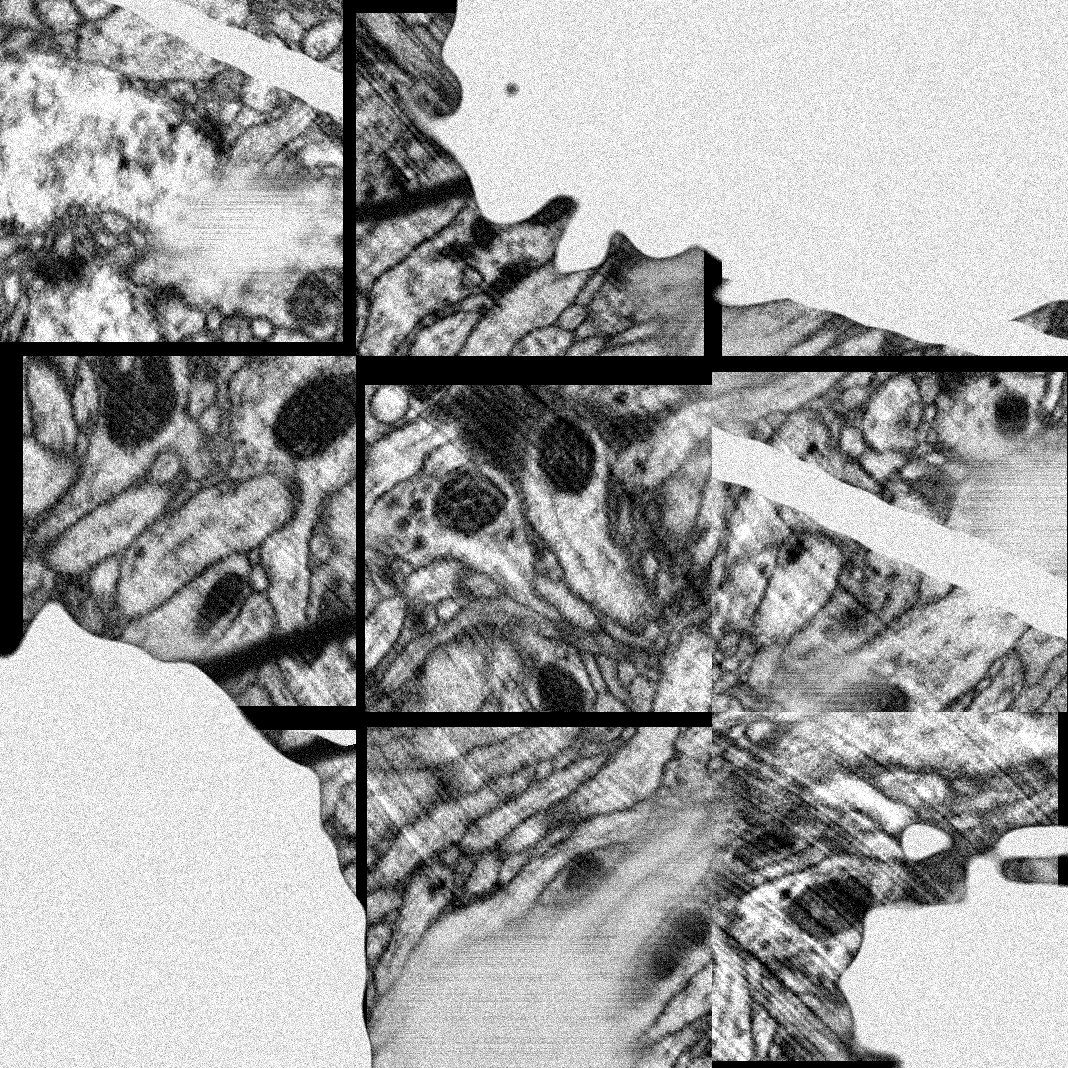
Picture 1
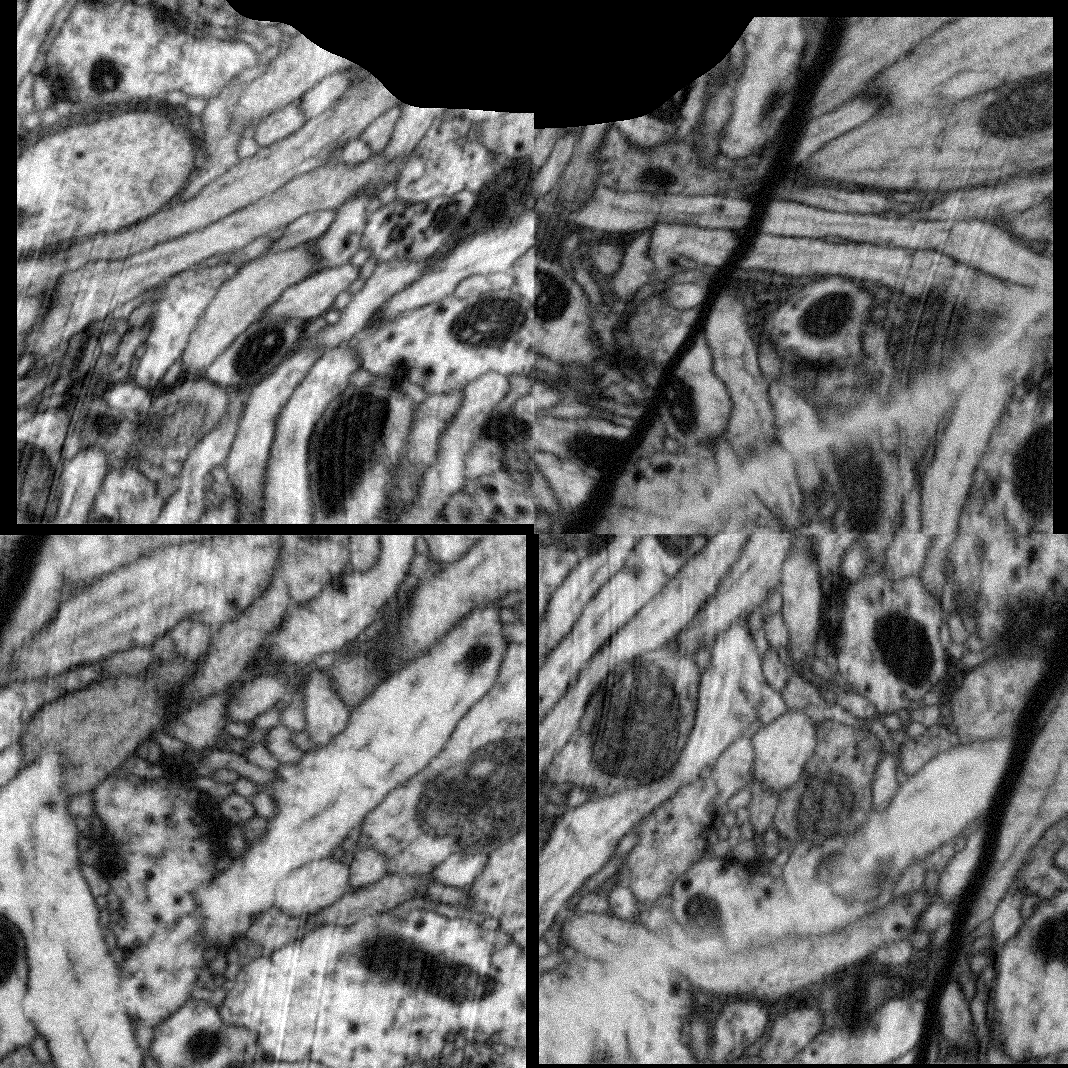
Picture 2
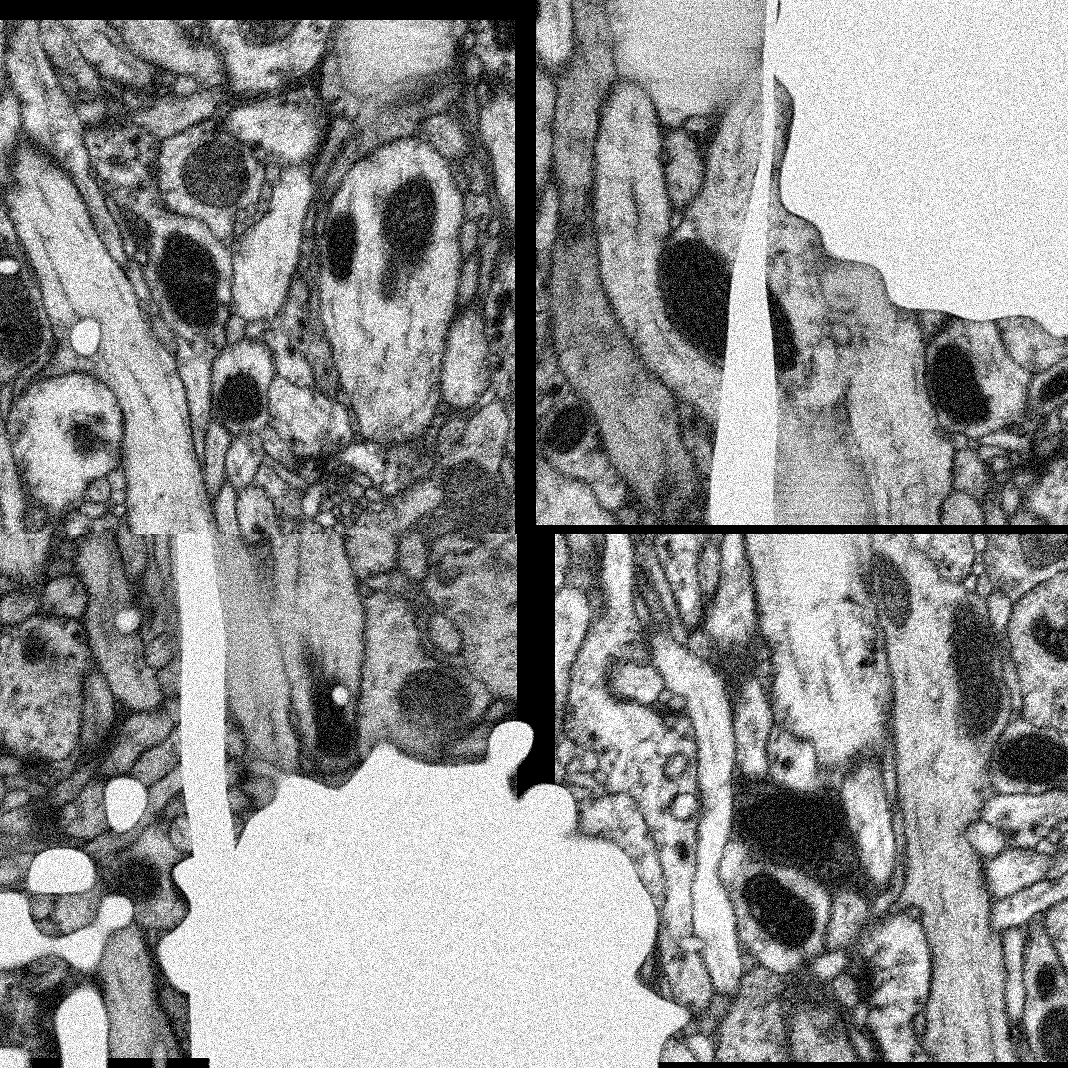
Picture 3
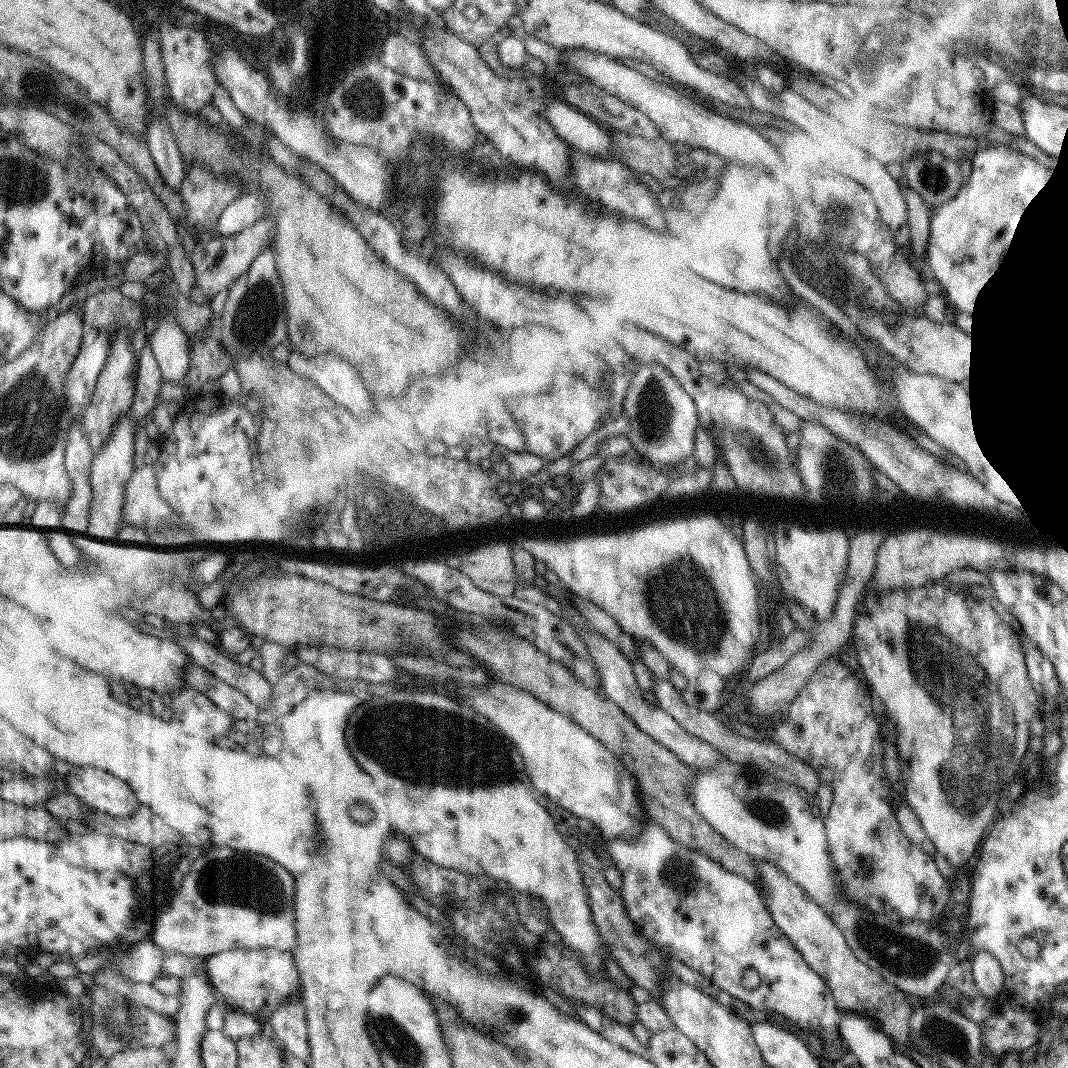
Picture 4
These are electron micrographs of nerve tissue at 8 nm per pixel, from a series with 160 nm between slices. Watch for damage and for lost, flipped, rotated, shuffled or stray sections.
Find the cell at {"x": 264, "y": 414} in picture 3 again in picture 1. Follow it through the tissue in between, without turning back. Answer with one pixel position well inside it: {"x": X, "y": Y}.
{"x": 893, "y": 415}

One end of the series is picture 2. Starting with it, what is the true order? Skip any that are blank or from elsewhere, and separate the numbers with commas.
2, 1, 4, 3

